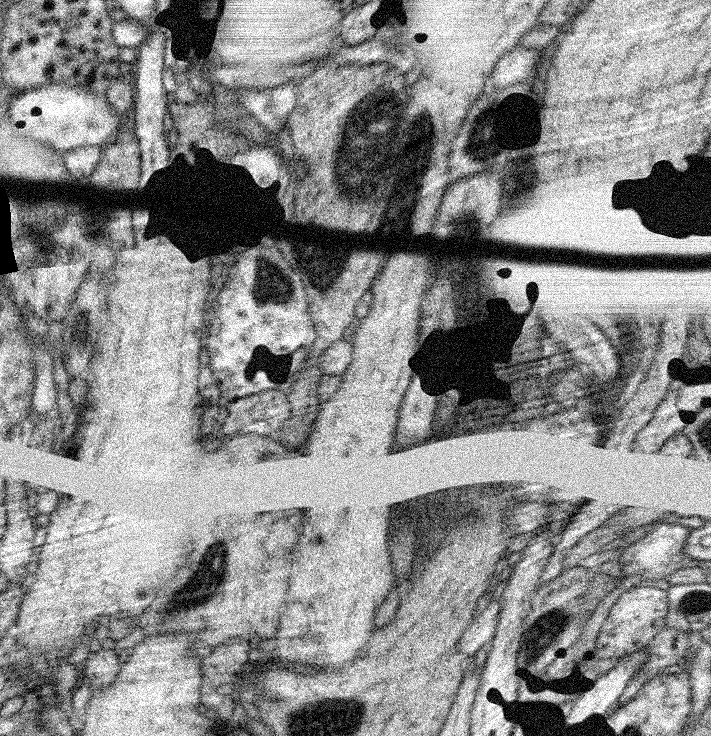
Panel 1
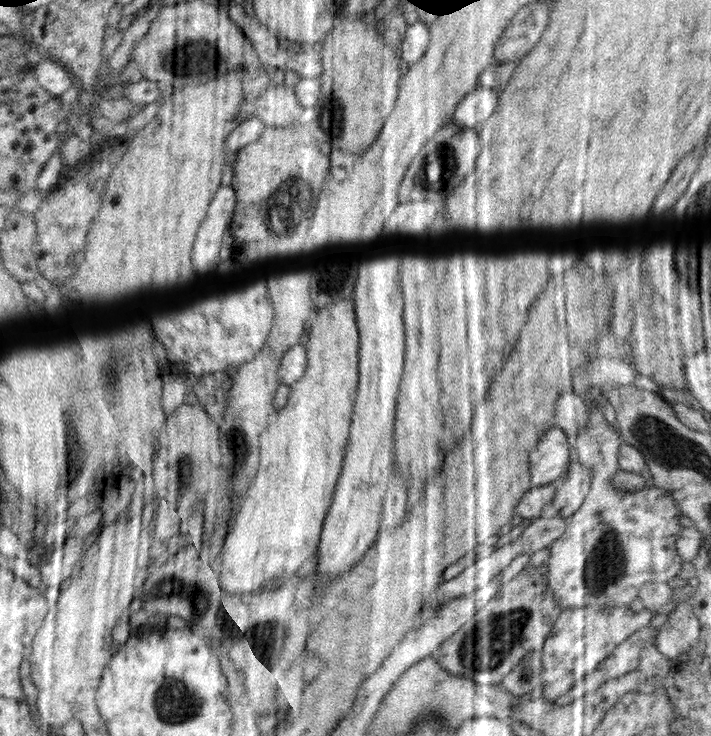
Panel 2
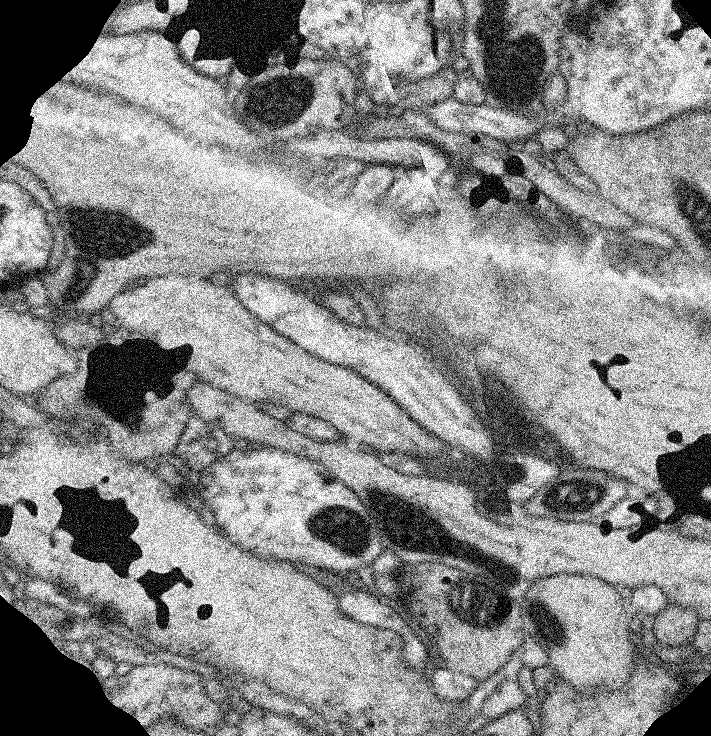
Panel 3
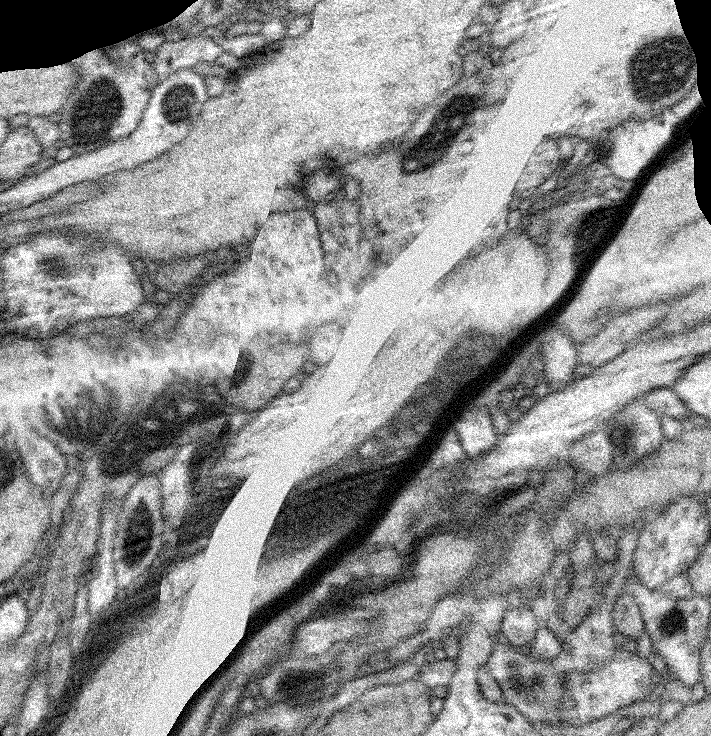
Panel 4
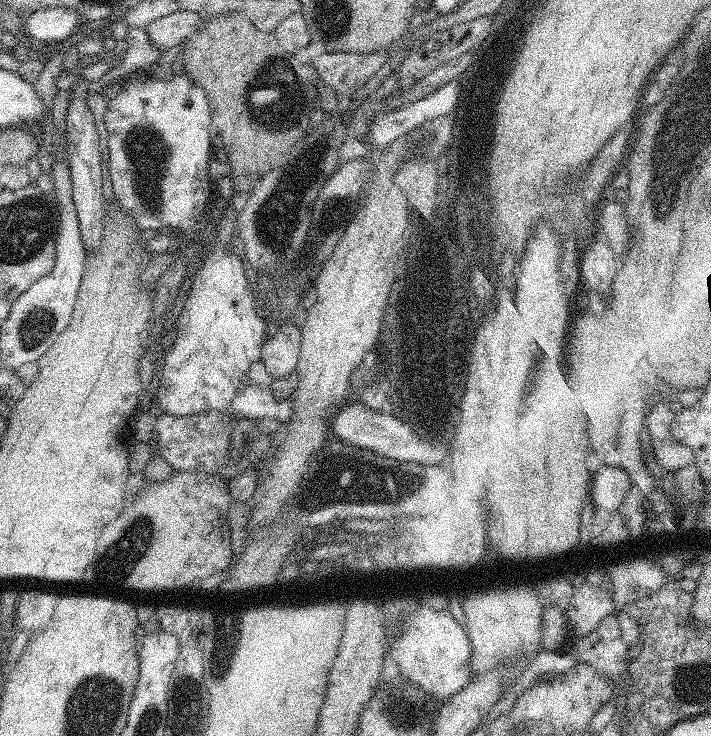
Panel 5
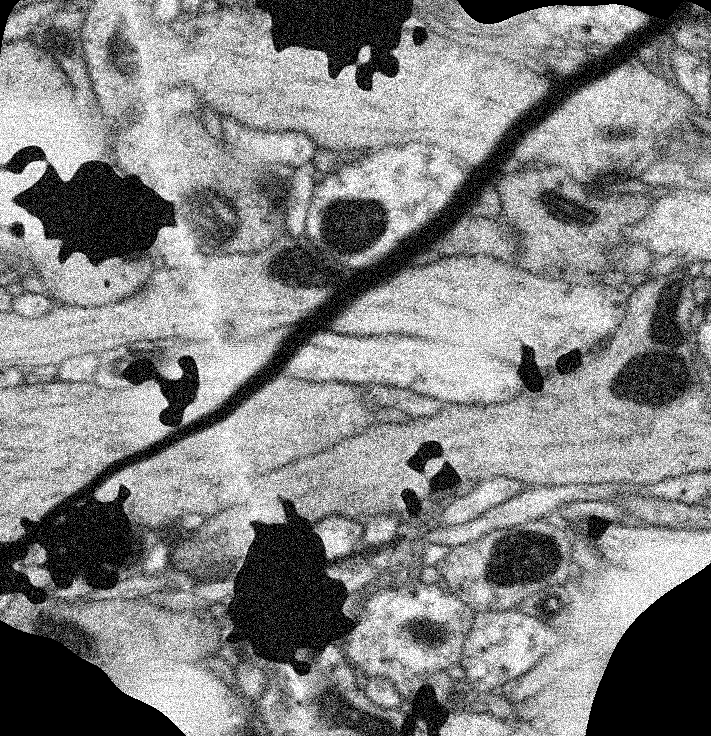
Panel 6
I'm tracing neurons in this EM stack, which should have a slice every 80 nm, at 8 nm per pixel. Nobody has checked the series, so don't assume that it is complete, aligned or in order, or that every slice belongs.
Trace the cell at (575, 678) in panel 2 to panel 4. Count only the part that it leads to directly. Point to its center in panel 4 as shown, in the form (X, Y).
(676, 538)

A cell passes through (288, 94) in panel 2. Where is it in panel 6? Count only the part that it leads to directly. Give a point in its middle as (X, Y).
(140, 152)

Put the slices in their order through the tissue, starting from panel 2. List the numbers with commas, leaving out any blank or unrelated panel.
2, 6, 3, 1, 4, 5

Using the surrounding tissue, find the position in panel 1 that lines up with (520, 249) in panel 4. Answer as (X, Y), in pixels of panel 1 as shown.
(307, 651)

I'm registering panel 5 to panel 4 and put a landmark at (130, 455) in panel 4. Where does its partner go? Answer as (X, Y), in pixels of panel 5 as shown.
(327, 134)

